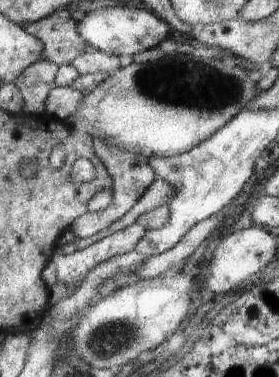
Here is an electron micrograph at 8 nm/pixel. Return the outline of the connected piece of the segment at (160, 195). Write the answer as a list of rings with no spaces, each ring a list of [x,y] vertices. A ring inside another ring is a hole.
[[[158,177],[157,181],[153,183],[153,187],[143,195],[143,199],[140,199],[139,203],[136,203],[135,207],[125,217],[121,218],[121,221],[117,221],[115,225],[111,226],[112,230],[120,234],[135,224],[145,213],[155,211],[159,207],[170,207],[177,197],[177,191],[179,189],[173,183],[165,181],[163,177]]]

